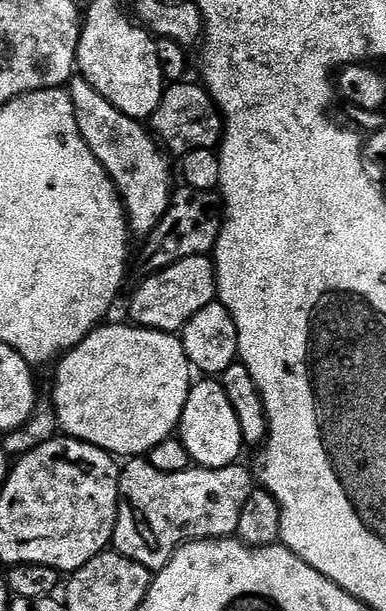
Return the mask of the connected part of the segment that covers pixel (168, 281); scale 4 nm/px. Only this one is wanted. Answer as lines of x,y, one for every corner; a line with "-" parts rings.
209,255
189,256
164,270
149,273
143,280
146,281
135,290
134,297
130,300
131,317
129,316
129,319
139,328
151,328
157,332
181,333
185,324
198,311
203,310
209,303
214,302
218,295
218,283
214,277
214,262

